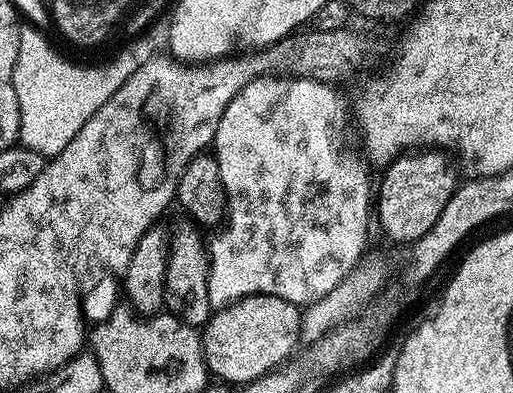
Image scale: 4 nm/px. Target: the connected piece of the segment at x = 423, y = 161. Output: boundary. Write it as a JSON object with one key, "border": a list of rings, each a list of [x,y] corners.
{"border":[[[408,151],[383,170],[384,178],[380,185],[378,181],[378,196],[374,201],[374,217],[380,220],[381,231],[390,240],[417,241],[438,223],[442,207],[450,203],[452,192],[458,187],[453,162],[444,157],[447,156],[440,151]]]}

